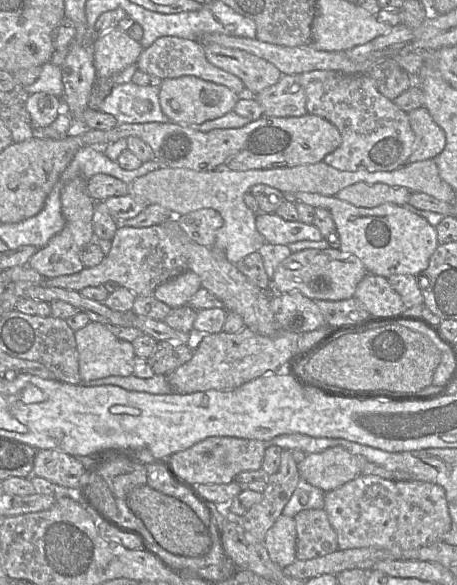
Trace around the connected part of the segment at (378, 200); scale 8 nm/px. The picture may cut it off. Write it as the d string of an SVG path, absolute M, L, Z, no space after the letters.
M358 182L340 190L335 196L356 207L372 208L384 203L403 206L408 203L411 193L406 187Z

